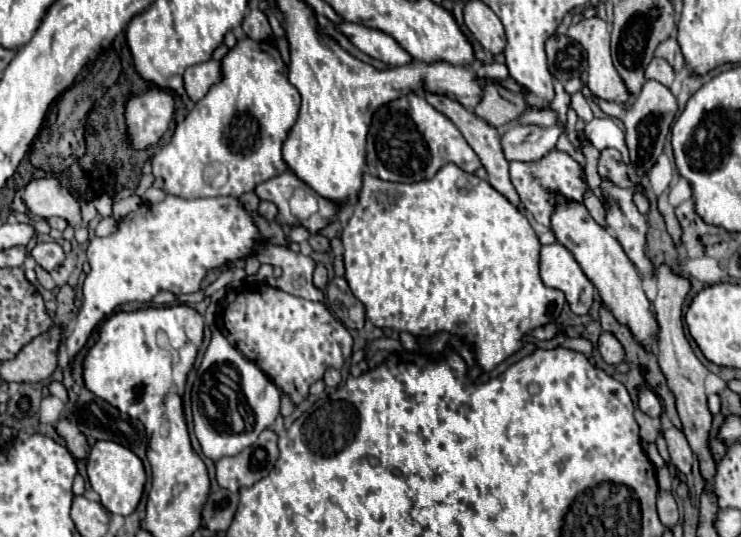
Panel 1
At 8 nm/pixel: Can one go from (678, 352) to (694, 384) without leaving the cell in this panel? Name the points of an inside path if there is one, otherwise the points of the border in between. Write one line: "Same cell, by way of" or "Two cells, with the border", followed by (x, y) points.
Same cell, by way of (696, 383)

